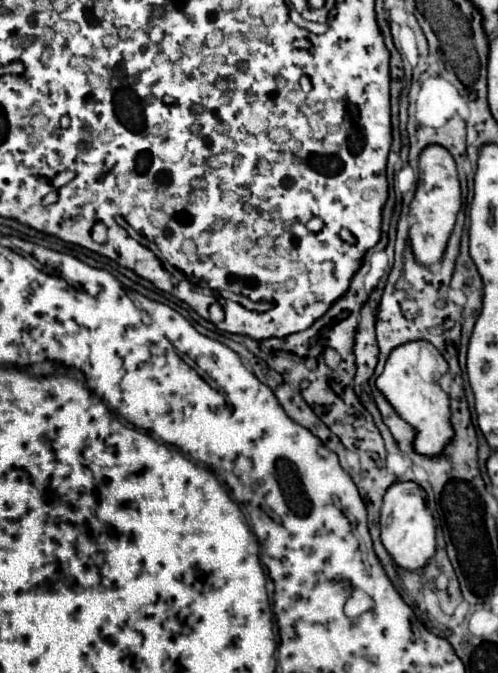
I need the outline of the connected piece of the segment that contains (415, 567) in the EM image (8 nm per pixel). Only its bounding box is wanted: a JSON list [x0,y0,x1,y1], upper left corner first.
[381,481,435,571]

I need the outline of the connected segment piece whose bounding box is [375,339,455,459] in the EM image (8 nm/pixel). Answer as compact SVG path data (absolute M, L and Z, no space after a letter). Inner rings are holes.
M409 341L403 343L399 347L395 347L385 363L383 373L377 377L375 385L377 389L383 393L383 397L387 399L387 403L397 411L397 415L409 423L415 431L413 437L413 451L417 455L423 455L427 459L439 459L445 455L445 447L449 445L449 441L455 437L455 429L451 423L451 405L449 405L449 395L441 389L441 385L437 383L437 379L441 375L445 375L449 371L449 365L445 361L445 357L429 343L429 341ZM421 349L429 349L433 353L433 357L437 359L437 377L433 381L425 379L419 373L419 351Z

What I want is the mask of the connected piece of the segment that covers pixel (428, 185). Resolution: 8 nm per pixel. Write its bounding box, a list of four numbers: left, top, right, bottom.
[409,145,461,267]

